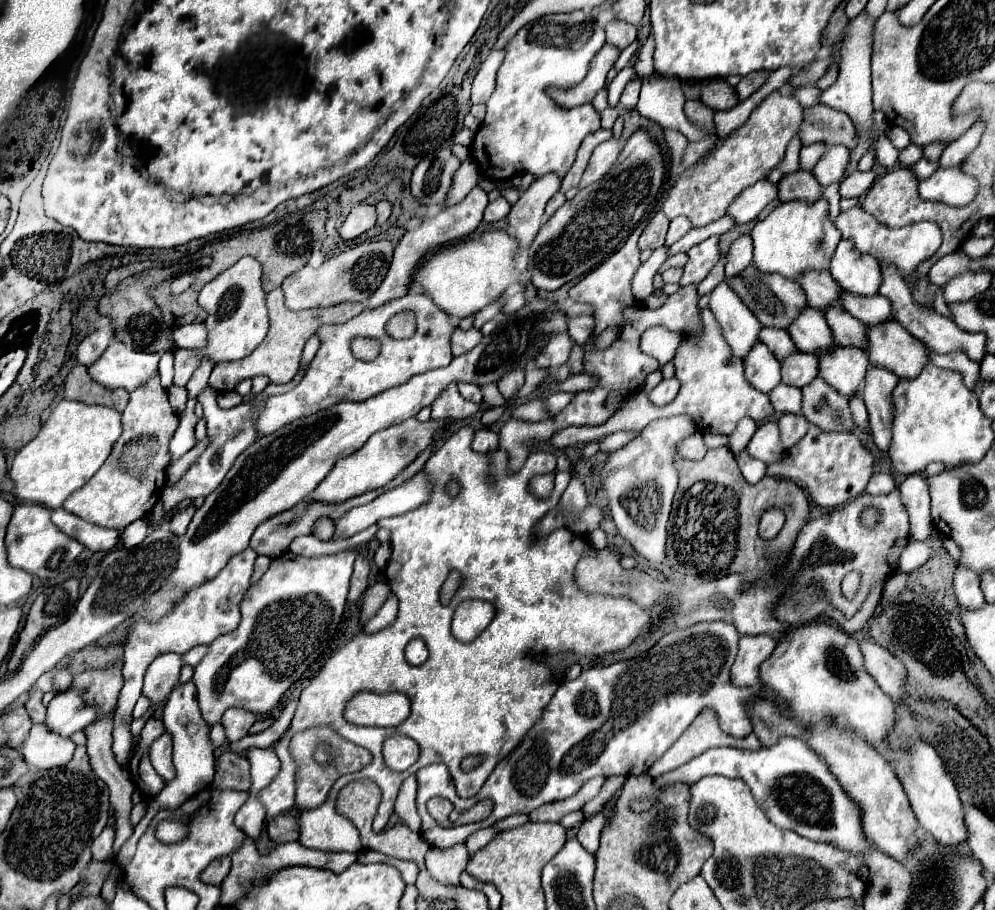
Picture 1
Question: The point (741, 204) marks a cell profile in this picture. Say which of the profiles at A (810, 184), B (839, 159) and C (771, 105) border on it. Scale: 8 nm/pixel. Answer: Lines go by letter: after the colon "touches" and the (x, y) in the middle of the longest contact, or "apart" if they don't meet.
A: touches (777, 190)
B: apart
C: touches (742, 191)

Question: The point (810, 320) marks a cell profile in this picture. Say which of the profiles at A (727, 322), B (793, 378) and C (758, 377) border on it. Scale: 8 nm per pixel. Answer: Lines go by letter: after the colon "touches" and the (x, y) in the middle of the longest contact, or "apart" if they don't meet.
A: apart
B: touches (808, 353)
C: apart

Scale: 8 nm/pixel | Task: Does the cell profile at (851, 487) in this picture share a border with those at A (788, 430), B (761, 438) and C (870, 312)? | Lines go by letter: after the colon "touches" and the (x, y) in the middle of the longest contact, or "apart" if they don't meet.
A: touches (800, 439)
B: touches (778, 459)
C: apart

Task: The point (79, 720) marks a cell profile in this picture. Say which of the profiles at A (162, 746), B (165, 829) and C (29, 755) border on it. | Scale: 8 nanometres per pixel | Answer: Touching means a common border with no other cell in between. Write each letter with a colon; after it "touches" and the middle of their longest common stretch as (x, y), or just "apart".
A: apart
B: apart
C: touches (54, 732)

